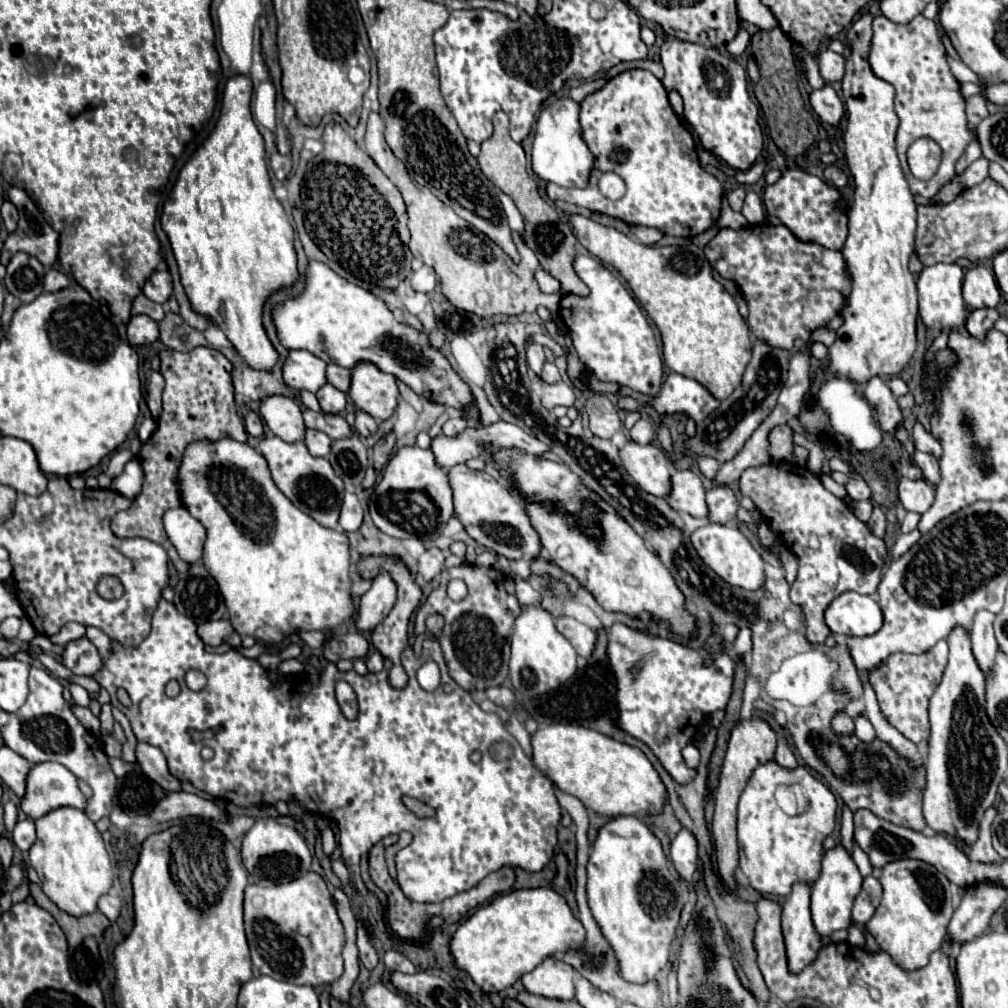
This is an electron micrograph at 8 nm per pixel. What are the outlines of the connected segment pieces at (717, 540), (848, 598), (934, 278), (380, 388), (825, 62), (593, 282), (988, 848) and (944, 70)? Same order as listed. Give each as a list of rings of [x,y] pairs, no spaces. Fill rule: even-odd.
[[[705,523],[691,535],[691,543],[697,549],[699,557],[709,565],[721,579],[735,587],[743,587],[749,591],[757,591],[765,585],[765,573],[763,573],[763,559],[753,549],[749,539],[735,527],[719,525],[719,523]]]
[[[847,591],[827,607],[825,623],[833,633],[865,637],[883,627],[883,613],[875,597]]]
[[[937,263],[931,267],[925,267],[919,273],[917,279],[917,291],[919,291],[919,317],[927,329],[963,329],[967,319],[965,301],[961,297],[961,285],[963,285],[963,269],[959,265],[945,265]]]
[[[361,363],[353,369],[349,395],[357,409],[369,413],[377,421],[389,419],[399,403],[397,379],[381,373],[375,365]]]
[[[825,49],[817,55],[817,63],[819,63],[819,71],[821,71],[821,77],[825,79],[825,83],[835,83],[835,81],[843,79],[845,59],[841,55]]]
[[[577,255],[573,269],[589,287],[589,295],[563,295],[559,303],[559,319],[565,323],[579,359],[601,381],[625,385],[643,395],[657,395],[663,383],[662,352],[647,317],[619,279],[607,271],[599,259]]]
[[[989,809],[981,821],[981,833],[975,845],[965,845],[963,841],[957,841],[957,845],[961,845],[965,851],[969,851],[969,859],[977,861],[977,863],[1001,863],[1003,857],[993,849],[991,845],[991,823],[995,819],[997,811]]]
[[[883,15],[875,17],[869,65],[873,75],[877,75],[879,79],[895,87],[895,113],[901,121],[899,135],[897,135],[897,153],[899,153],[905,177],[909,181],[909,187],[913,195],[933,199],[939,193],[939,189],[953,179],[957,159],[963,155],[965,147],[975,139],[975,133],[967,127],[965,99],[959,91],[961,85],[949,71],[949,65],[945,61],[945,47],[939,41],[937,25],[931,19],[925,19],[923,15],[917,15],[907,25],[897,25]],[[919,137],[939,139],[939,145],[943,149],[941,165],[937,173],[927,181],[915,179],[905,161],[905,151]]]

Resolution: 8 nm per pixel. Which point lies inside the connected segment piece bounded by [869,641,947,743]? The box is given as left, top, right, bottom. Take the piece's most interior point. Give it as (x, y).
(904, 683)

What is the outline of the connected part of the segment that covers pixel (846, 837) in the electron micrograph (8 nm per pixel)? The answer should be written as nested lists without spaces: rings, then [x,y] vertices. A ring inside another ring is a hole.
[[[843,809],[843,825],[841,825],[841,847],[851,853],[853,851],[853,813]]]

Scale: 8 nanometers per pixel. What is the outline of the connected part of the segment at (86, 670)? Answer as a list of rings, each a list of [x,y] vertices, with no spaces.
[[[87,637],[69,641],[65,645],[65,653],[61,655],[61,659],[63,665],[71,669],[75,675],[95,675],[103,667],[101,655]]]

